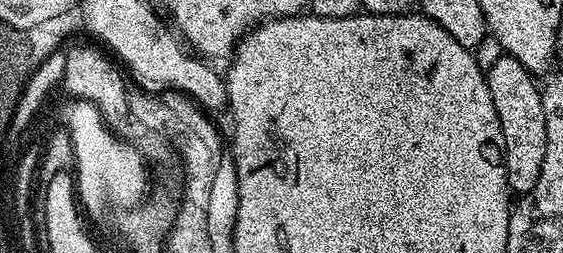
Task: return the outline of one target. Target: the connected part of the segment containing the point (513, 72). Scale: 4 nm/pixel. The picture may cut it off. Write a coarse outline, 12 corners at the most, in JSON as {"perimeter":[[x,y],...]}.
{"perimeter":[[519,60],[486,73],[510,191],[531,192],[547,156],[542,87]]}

